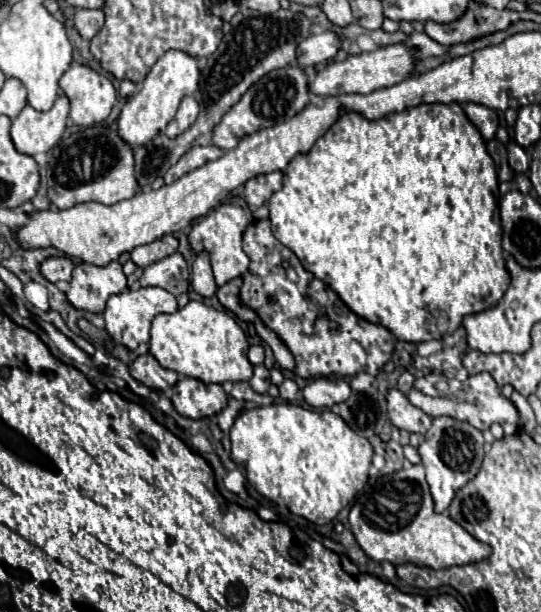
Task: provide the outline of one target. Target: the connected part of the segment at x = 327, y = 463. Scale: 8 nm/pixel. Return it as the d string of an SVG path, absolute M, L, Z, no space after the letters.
M270 404L262 408L242 410L232 430L232 460L244 470L248 482L268 500L288 506L290 512L314 522L328 524L336 514L352 503L364 490L368 468L374 456L372 444L358 436L350 426L330 410L306 410L296 404Z

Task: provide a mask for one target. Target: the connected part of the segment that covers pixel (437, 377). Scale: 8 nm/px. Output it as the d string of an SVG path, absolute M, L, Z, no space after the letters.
M480 372L470 376L464 382L458 382L454 378L446 378L444 374L428 374L422 380L416 380L414 388L408 394L408 400L422 408L428 416L450 416L456 420L464 420L472 424L478 430L488 430L490 424L498 422L506 434L516 434L518 430L518 410L516 406L502 396L502 390L494 382L494 378L488 372Z

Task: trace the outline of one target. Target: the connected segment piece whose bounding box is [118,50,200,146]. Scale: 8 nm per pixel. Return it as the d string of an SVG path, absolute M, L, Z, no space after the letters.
M168 50L152 66L146 80L142 82L142 88L134 96L130 96L126 106L122 108L122 112L118 116L118 134L132 146L148 144L174 118L180 100L198 90L198 80L200 80L198 58L194 58L182 50Z

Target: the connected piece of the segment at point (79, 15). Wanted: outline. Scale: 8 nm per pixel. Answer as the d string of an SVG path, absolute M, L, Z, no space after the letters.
M76 10L74 26L78 28L80 36L86 40L92 40L96 32L104 24L104 12L102 10Z

